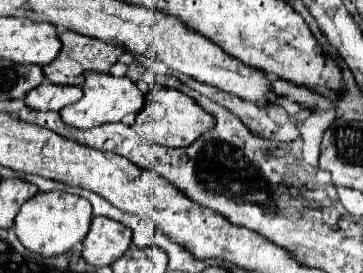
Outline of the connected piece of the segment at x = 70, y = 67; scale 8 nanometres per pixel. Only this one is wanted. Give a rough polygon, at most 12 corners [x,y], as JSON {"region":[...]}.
{"region":[[71,30],[43,66],[53,84],[81,84],[83,72],[109,72],[121,46]]}

